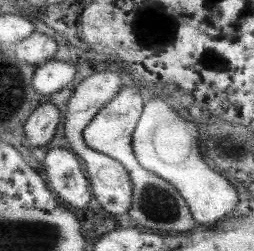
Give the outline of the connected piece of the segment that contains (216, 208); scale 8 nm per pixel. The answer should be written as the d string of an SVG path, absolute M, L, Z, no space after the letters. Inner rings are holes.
M149 100L134 126L131 138L133 155L141 168L166 180L181 195L197 224L211 224L227 216L237 204L235 188L207 164L203 164L197 146L197 130L191 122L181 120L163 100Z

